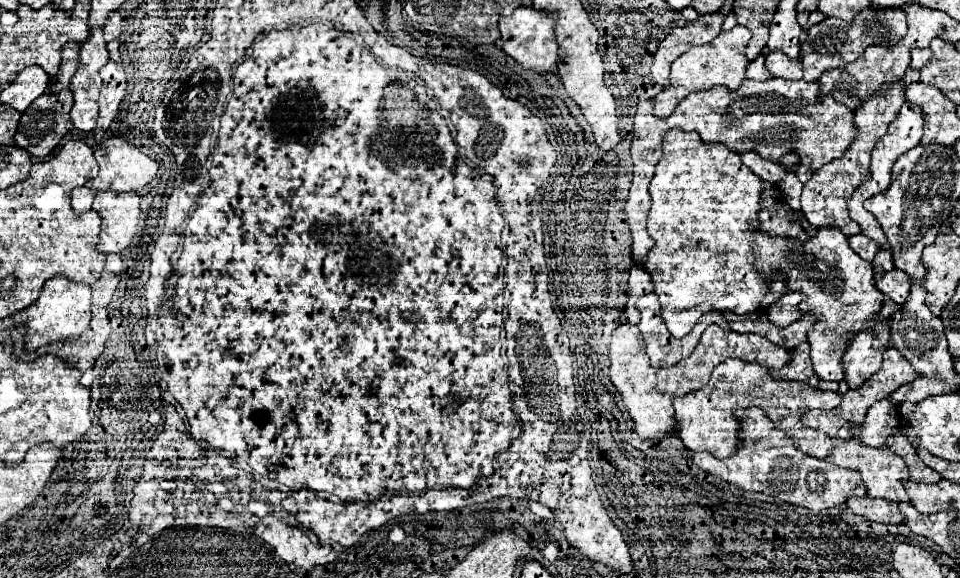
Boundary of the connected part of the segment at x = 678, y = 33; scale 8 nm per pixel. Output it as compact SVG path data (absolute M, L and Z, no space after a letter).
M717 11L717 13L711 13L711 15L699 15L699 19L695 23L691 23L683 29L671 31L655 53L655 61L653 61L653 67L651 67L655 83L667 87L669 85L671 61L675 57L679 57L685 49L713 41L721 31L723 21L725 21L725 15L721 11Z

